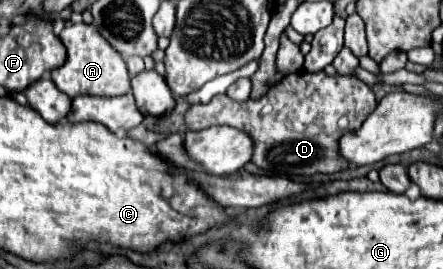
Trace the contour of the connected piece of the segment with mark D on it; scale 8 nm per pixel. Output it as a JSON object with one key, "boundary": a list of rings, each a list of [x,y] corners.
{"boundary":[[[298,71],[286,75],[256,101],[248,99],[238,103],[226,95],[216,95],[210,103],[192,105],[186,113],[186,123],[192,131],[212,125],[230,125],[246,131],[254,139],[252,163],[268,173],[316,175],[348,169],[350,163],[338,155],[338,139],[348,131],[358,129],[374,109],[374,93],[360,79],[342,75],[328,77],[324,71]]]}

